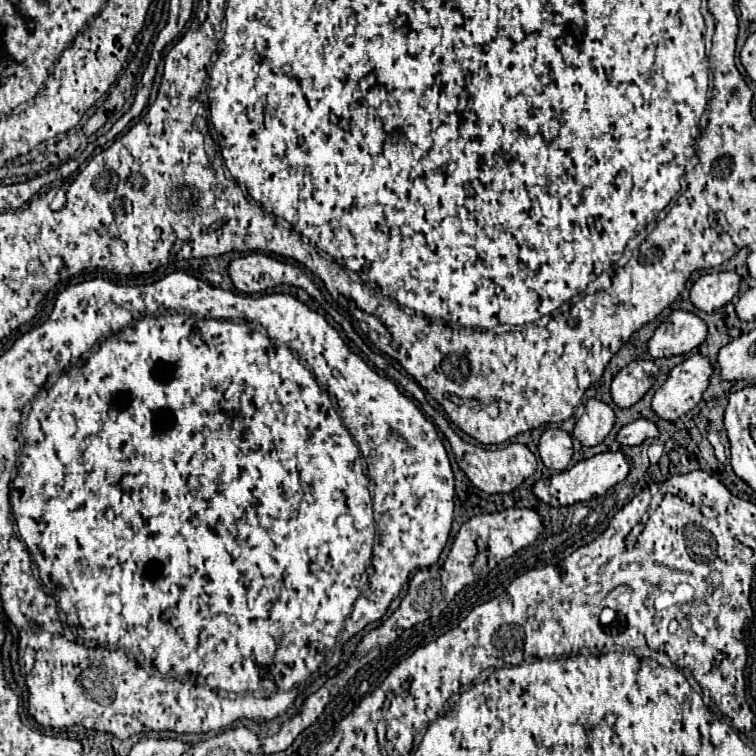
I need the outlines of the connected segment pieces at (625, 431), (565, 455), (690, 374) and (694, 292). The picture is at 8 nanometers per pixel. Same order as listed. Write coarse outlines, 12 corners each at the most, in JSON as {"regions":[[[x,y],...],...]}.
{"regions":[[[645,418],[623,426],[617,442],[641,446],[655,440],[661,430]],[[545,430],[537,448],[543,464],[557,472],[573,458],[565,430]],[[703,354],[675,366],[653,410],[677,420],[695,408],[713,366]],[[735,272],[703,274],[691,302],[711,314],[739,292]]]}

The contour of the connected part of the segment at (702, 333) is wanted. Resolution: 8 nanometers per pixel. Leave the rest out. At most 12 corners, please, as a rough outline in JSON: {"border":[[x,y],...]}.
{"border":[[675,310],[651,336],[653,358],[681,356],[707,336],[693,312]]}

